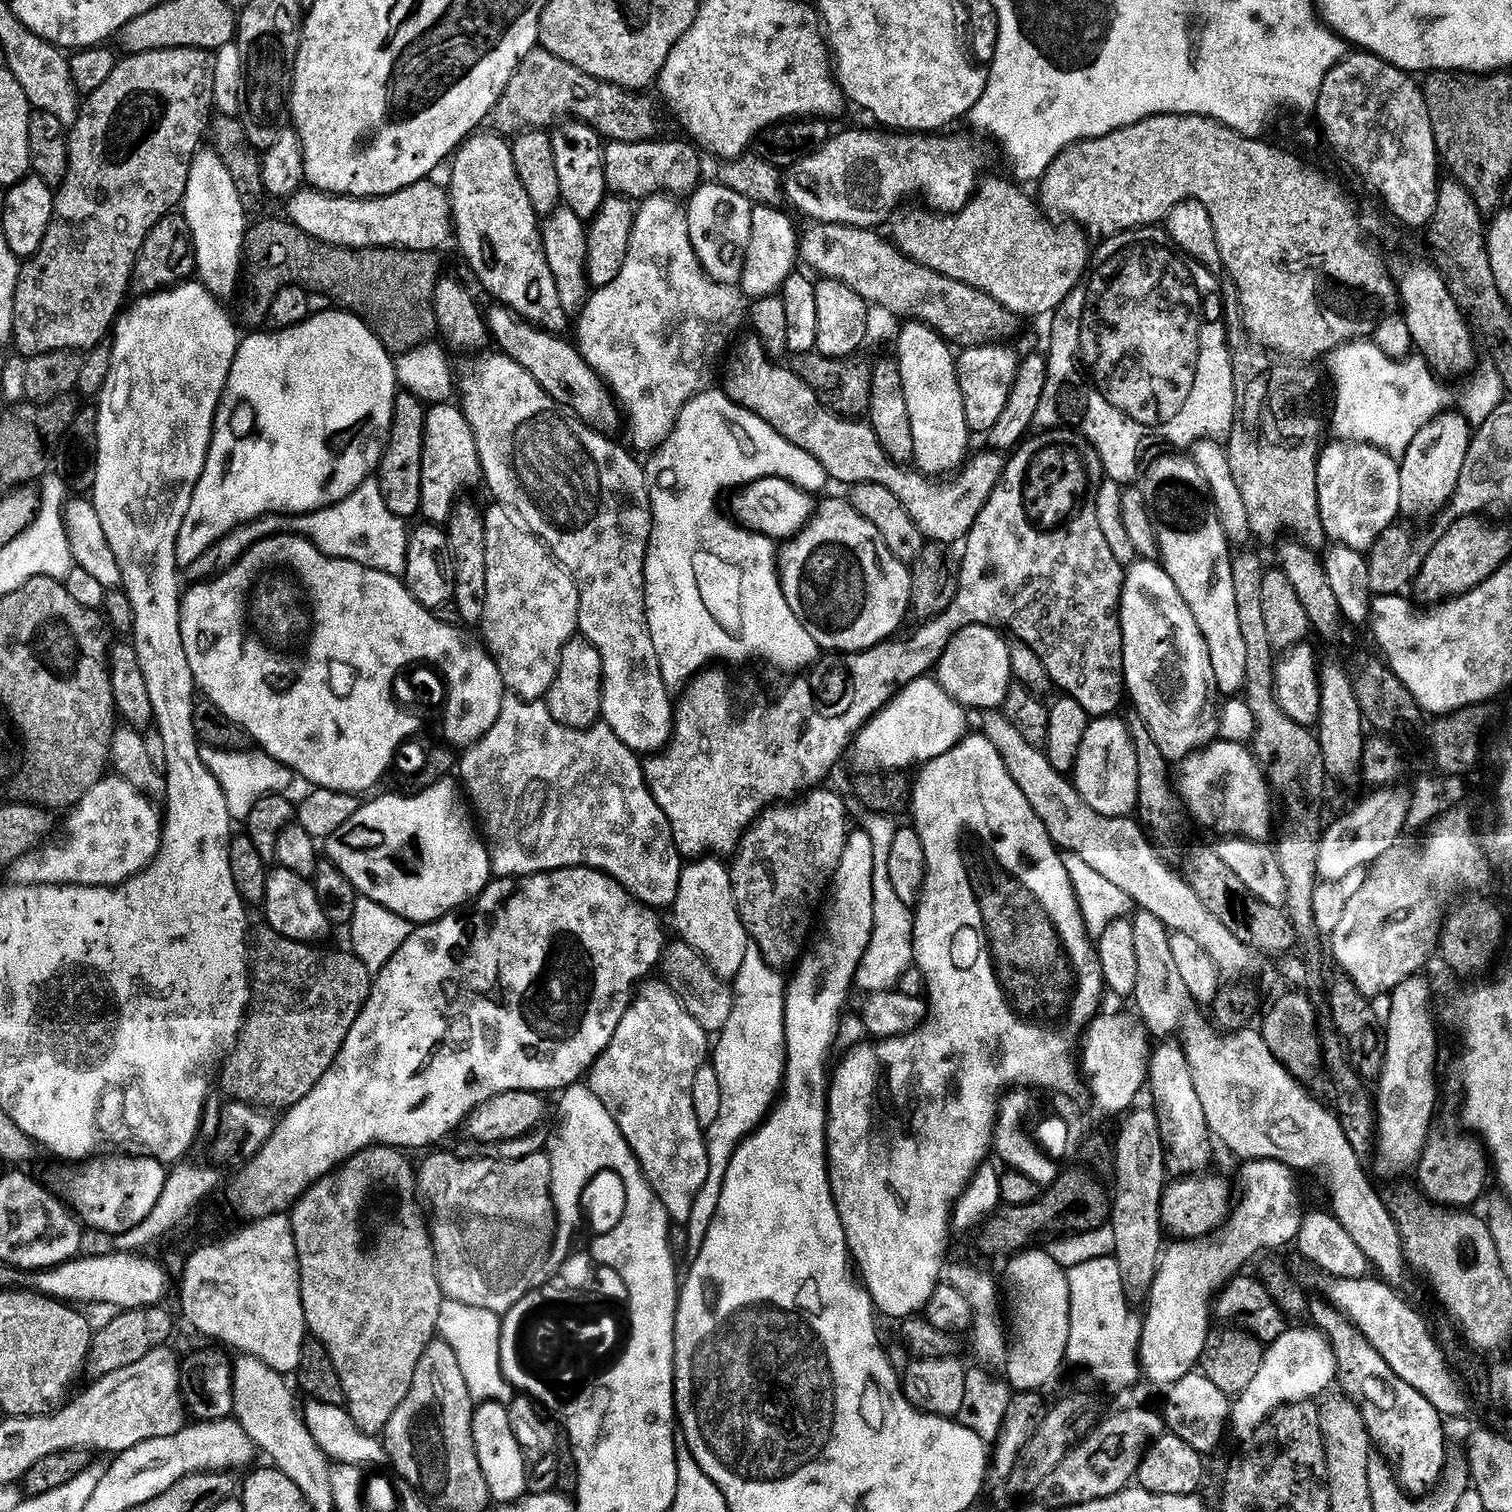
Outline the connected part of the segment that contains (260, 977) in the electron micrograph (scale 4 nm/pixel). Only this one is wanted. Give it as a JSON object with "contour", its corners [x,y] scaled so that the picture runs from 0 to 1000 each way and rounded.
{"contour":[[[173,612],[172,614],[169,614],[168,616],[168,624],[165,627],[165,667],[166,669],[163,670],[161,679],[159,681],[159,687],[156,688],[153,696],[151,697],[150,701],[147,704],[147,712],[148,709],[148,720],[151,723],[151,726],[163,728],[165,729],[173,728],[173,729],[177,730],[176,729],[181,730],[179,731],[181,733],[185,733],[185,734],[190,733],[191,731],[197,729],[200,726],[202,726],[202,724],[205,724],[205,721],[208,721],[206,714],[210,714],[209,712],[212,714],[218,708],[219,704],[217,701],[221,702],[222,700],[220,700],[220,696],[224,698],[225,696],[222,693],[222,690],[227,692],[228,690],[225,688],[225,685],[229,687],[229,684],[231,684],[231,679],[234,679],[234,676],[237,673],[237,671],[240,668],[241,665],[238,663],[243,663],[243,661],[241,659],[241,656],[245,657],[246,656],[246,649],[247,647],[247,644],[244,644],[241,646],[241,641],[242,639],[240,636],[233,631],[232,629],[229,630],[216,630],[214,627],[209,627],[212,626],[207,626],[204,623],[199,623],[197,622],[192,622],[189,620],[187,618],[184,618],[180,614],[177,612]]]}

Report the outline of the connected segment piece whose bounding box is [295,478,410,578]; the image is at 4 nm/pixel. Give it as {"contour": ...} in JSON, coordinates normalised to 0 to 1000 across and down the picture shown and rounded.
{"contour":[[[245,316],[239,319],[237,324],[234,324],[223,333],[196,341],[195,344],[198,349],[196,350],[216,368],[221,368],[224,370],[233,370],[243,376],[263,382],[267,382],[269,377],[271,349],[271,347],[267,347],[269,347],[268,342],[262,341],[261,337],[255,335],[255,329],[251,323],[251,317]]]}

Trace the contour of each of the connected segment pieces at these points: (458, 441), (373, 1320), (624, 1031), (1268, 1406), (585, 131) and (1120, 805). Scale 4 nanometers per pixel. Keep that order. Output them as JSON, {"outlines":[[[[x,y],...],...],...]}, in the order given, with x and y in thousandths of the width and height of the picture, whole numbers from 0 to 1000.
{"outlines":[[[[299,266],[286,267],[282,271],[279,304],[279,332],[278,339],[281,345],[289,348],[296,347],[302,338],[304,329],[309,323],[319,317],[317,303],[313,284],[307,276],[306,269]]],[[[244,758],[234,762],[224,771],[220,773],[216,778],[210,780],[206,786],[203,786],[192,797],[192,806],[193,808],[193,816],[196,822],[196,833],[198,836],[198,858],[201,864],[201,874],[203,880],[208,886],[216,890],[217,897],[221,901],[224,906],[224,911],[226,914],[228,925],[233,939],[241,947],[247,948],[253,948],[257,943],[257,938],[261,935],[261,933],[269,925],[269,922],[272,916],[274,906],[280,895],[280,891],[289,883],[291,875],[291,864],[292,855],[290,843],[288,842],[288,827],[286,826],[286,815],[282,802],[278,800],[278,792],[276,790],[276,775],[269,767],[265,760],[259,758]]],[[[429,647],[428,649],[423,651],[422,655],[420,657],[418,665],[414,668],[414,671],[411,671],[411,673],[409,676],[409,679],[406,681],[403,687],[401,694],[392,703],[392,706],[388,710],[388,715],[389,714],[389,720],[392,726],[398,729],[398,731],[401,733],[406,739],[406,742],[409,745],[409,747],[413,751],[413,755],[415,756],[417,761],[421,765],[421,767],[423,769],[423,773],[426,775],[427,780],[429,780],[429,784],[433,787],[433,790],[438,795],[438,798],[442,802],[442,808],[447,807],[450,811],[455,809],[457,800],[459,800],[460,791],[464,787],[468,778],[468,757],[466,756],[466,747],[463,745],[462,739],[462,733],[458,728],[458,719],[459,718],[459,710],[462,710],[462,708],[466,706],[467,702],[470,698],[470,685],[466,683],[464,679],[462,679],[462,676],[459,676],[459,673],[452,667],[452,663],[445,657],[444,653],[440,651],[438,647]]],[[[867,877],[853,878],[844,887],[837,891],[832,909],[829,909],[824,919],[819,921],[814,927],[815,942],[819,946],[823,947],[822,948],[827,948],[835,942],[833,941],[843,931],[867,927],[883,915],[884,901],[878,886]]],[[[380,78],[371,79],[364,85],[364,89],[366,107],[369,110],[371,133],[377,139],[380,139],[380,142],[382,142],[384,146],[391,146],[403,127],[399,114],[400,93],[388,80]]],[[[725,475],[720,478],[712,499],[710,519],[726,538],[748,540],[752,536],[753,499],[743,476]]]]}

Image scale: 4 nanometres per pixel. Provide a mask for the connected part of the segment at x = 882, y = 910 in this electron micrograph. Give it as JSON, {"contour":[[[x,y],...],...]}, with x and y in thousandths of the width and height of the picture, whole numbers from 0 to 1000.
{"contour":[[[581,575],[578,581],[578,615],[574,624],[573,631],[566,642],[565,650],[577,650],[576,655],[587,656],[591,653],[592,648],[598,646],[598,642],[604,638],[603,632],[603,612],[604,610],[604,601],[589,586],[589,578],[586,575]]]}

